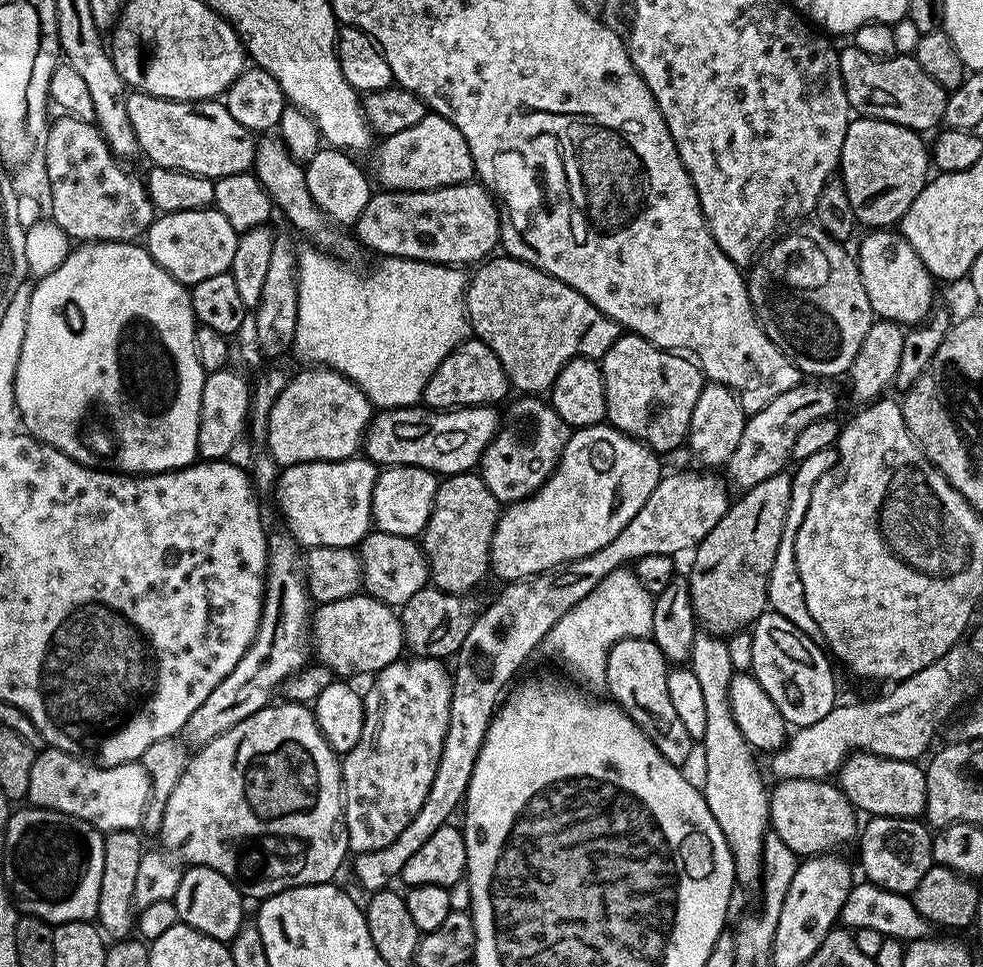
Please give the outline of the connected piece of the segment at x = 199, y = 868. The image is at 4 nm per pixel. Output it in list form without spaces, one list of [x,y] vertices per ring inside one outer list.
[[[201,864],[185,867],[180,873],[175,899],[180,923],[220,940],[223,944],[231,945],[238,930],[246,923],[244,900],[235,886],[237,887],[232,876],[223,876],[213,868]]]

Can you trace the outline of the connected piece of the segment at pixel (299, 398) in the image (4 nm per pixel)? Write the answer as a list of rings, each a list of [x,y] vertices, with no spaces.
[[[308,366],[297,376],[293,375],[282,394],[278,394],[278,402],[274,402],[274,410],[270,410],[268,419],[268,443],[266,451],[277,465],[301,464],[302,462],[322,462],[323,460],[350,460],[361,451],[364,434],[368,431],[368,423],[372,421],[374,406],[366,398],[366,394],[354,382],[350,382],[341,372],[323,366]]]

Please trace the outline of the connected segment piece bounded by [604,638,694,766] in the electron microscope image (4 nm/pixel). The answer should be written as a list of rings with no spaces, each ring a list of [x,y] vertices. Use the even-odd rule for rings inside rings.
[[[626,638],[610,650],[604,682],[607,695],[647,734],[656,749],[671,764],[684,766],[692,756],[694,742],[690,734],[686,734],[686,726],[682,726],[682,721],[678,719],[678,714],[670,703],[670,693],[666,687],[669,667],[662,650],[658,650],[658,646],[650,638]]]

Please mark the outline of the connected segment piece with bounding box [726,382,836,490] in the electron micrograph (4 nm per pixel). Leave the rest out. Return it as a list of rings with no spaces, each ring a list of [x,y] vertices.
[[[802,382],[786,394],[778,394],[778,398],[770,402],[770,406],[762,406],[762,410],[751,413],[745,419],[742,439],[734,449],[734,454],[730,454],[726,465],[727,479],[733,485],[736,483],[740,490],[747,490],[758,486],[758,482],[785,471],[789,467],[787,464],[790,464],[798,434],[802,434],[802,430],[806,430],[810,422],[832,416],[835,408],[836,392],[824,384]]]

